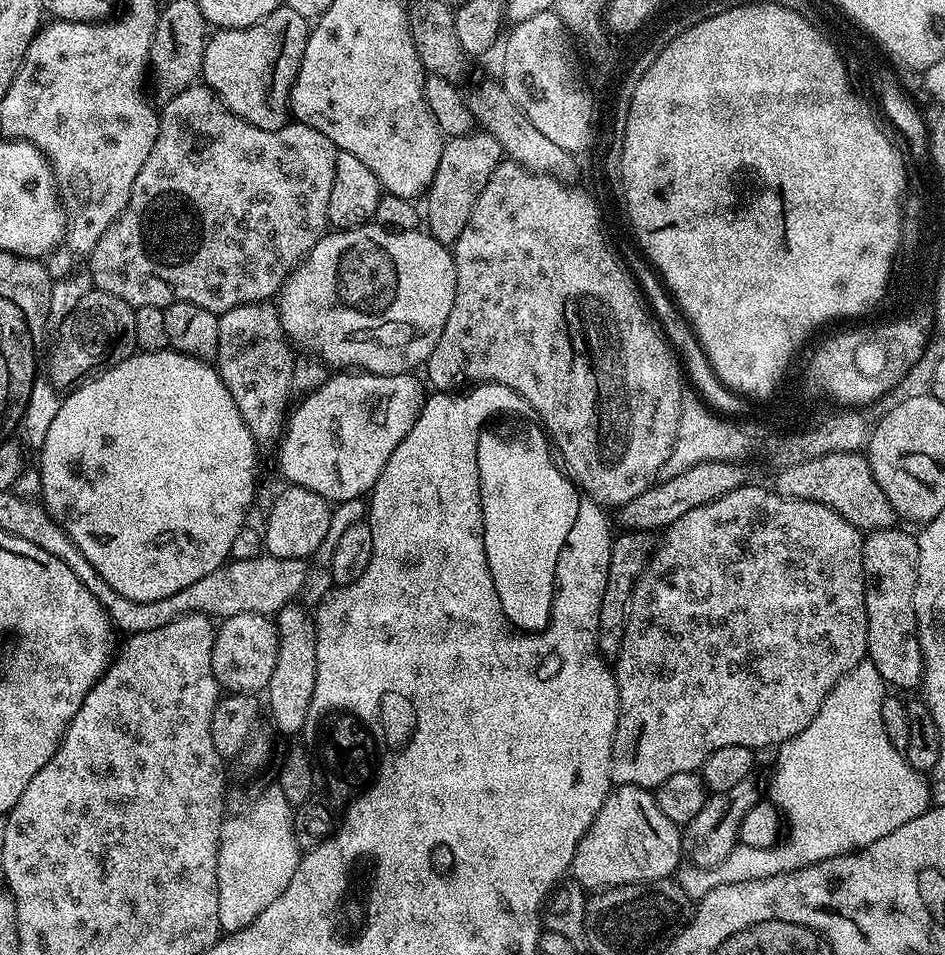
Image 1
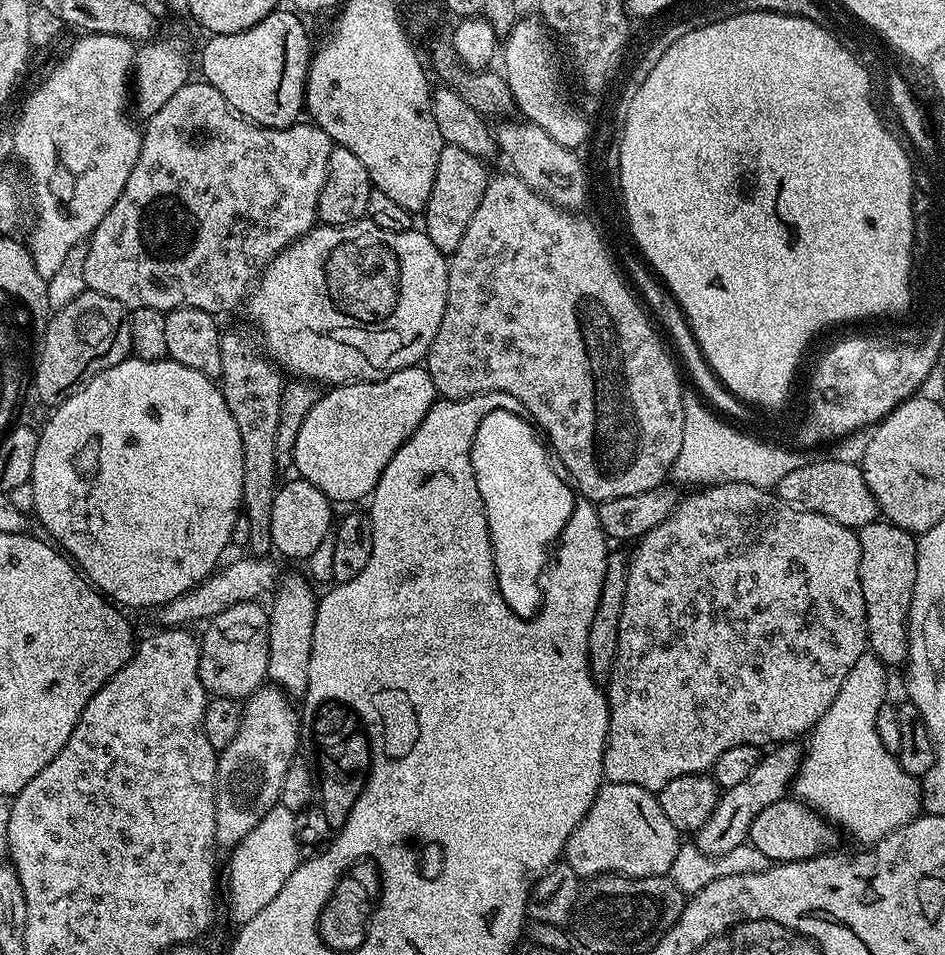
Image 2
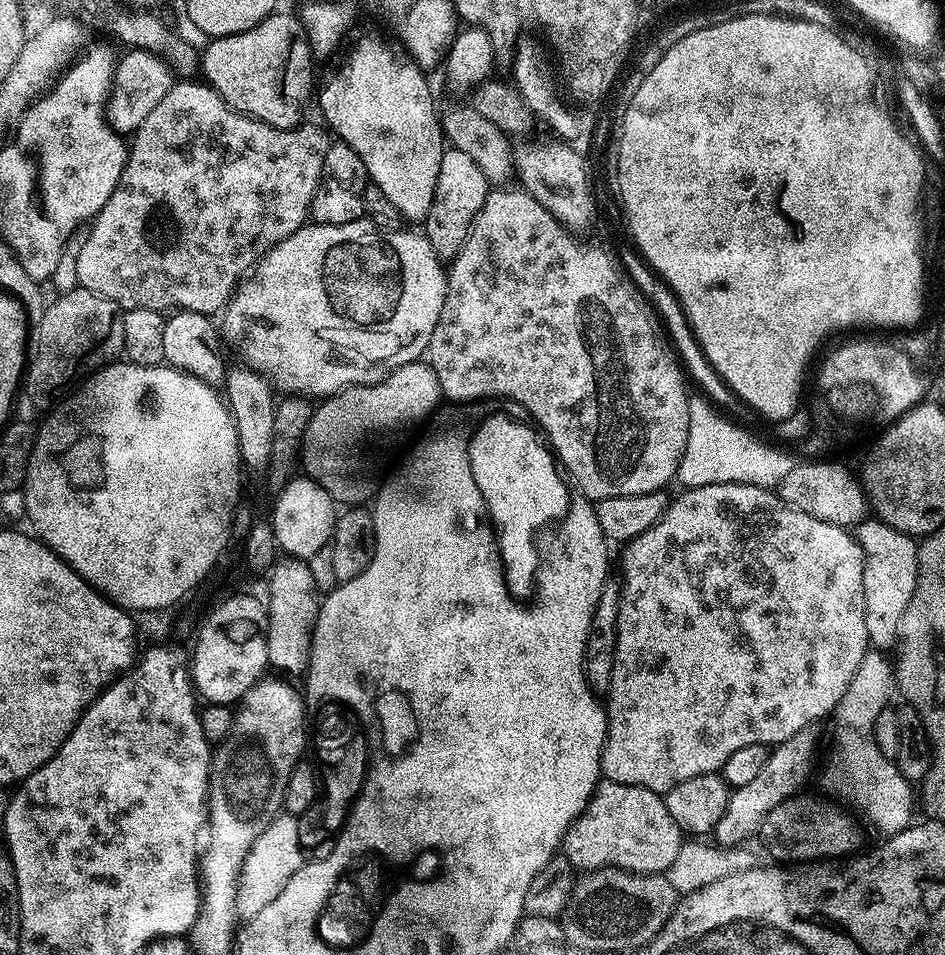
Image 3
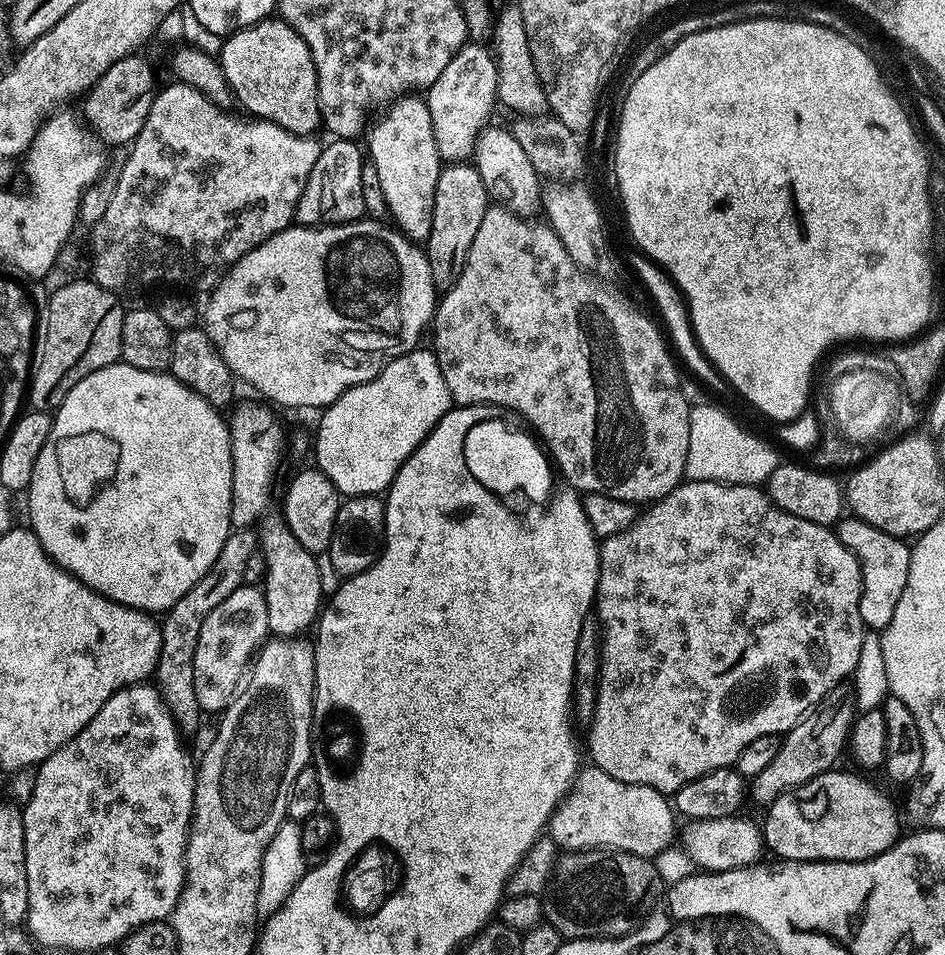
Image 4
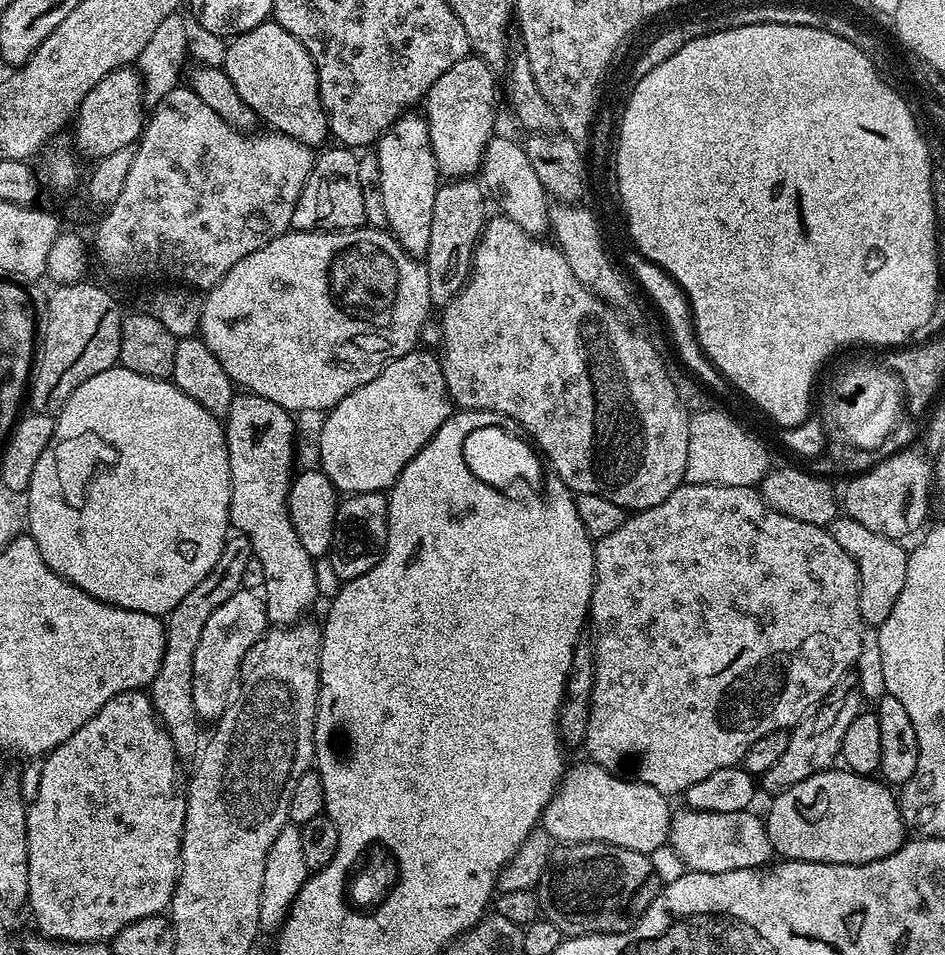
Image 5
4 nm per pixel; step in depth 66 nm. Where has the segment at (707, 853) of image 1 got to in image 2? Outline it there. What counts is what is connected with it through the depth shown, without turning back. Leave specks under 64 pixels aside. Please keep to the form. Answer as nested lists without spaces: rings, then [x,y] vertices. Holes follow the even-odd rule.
[[[785,742],[779,746],[773,747],[772,752],[765,755],[754,766],[754,774],[746,778],[746,782],[738,782],[738,786],[727,789],[721,795],[719,802],[716,804],[714,814],[706,822],[706,826],[699,828],[694,834],[696,844],[704,852],[709,852],[709,857],[719,858],[734,850],[740,844],[748,840],[748,827],[774,802],[785,799],[793,787],[794,781],[800,770],[800,761],[802,759],[802,748],[799,743]]]

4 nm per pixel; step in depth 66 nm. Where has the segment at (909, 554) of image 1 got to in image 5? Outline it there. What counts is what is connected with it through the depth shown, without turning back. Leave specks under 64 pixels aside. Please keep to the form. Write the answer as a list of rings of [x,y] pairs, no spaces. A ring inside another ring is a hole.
[[[847,514],[837,515],[836,519],[827,525],[827,530],[834,542],[838,542],[838,546],[842,546],[842,550],[846,550],[846,554],[850,554],[850,558],[856,563],[860,579],[860,617],[865,625],[879,626],[886,622],[898,594],[902,594],[902,586],[906,586],[909,549],[903,548],[900,540],[874,534],[874,530],[862,526],[862,522],[854,522],[854,518]]]

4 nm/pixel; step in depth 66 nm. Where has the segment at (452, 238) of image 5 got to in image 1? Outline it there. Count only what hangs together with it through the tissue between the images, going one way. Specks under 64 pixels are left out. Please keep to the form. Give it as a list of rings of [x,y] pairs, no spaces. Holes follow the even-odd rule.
[[[476,130],[466,136],[445,139],[438,170],[434,170],[434,182],[426,193],[428,235],[442,245],[455,245],[462,230],[466,230],[466,222],[470,222],[470,214],[474,210],[474,202],[478,202],[478,194],[486,190],[486,182],[490,182],[490,174],[494,174],[496,165],[501,160],[500,144],[489,132]]]

